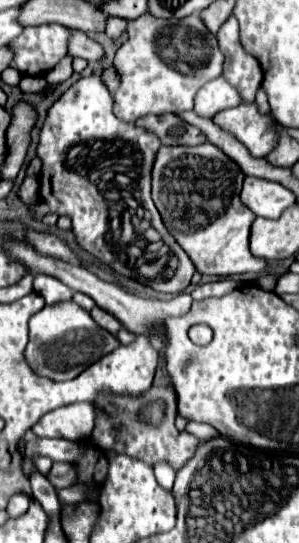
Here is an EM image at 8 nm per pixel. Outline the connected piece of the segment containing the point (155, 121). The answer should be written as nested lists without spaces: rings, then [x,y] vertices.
[[[151,114],[151,116],[139,118],[135,124],[155,132],[161,138],[161,142],[167,146],[175,146],[175,144],[197,146],[205,142],[205,136],[195,126],[179,120],[175,114],[161,114],[161,116]]]

